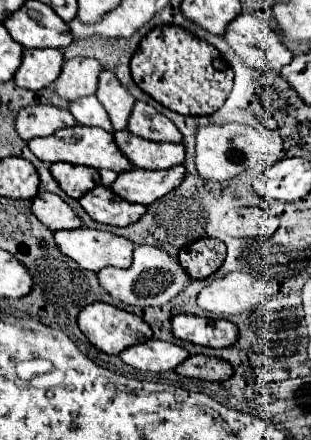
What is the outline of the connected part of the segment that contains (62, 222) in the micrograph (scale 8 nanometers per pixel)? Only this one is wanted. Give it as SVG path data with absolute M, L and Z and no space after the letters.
M40 191L32 199L32 211L52 231L82 227L82 219L72 211L72 207L64 199L48 191Z

